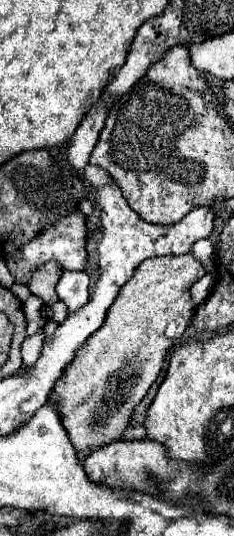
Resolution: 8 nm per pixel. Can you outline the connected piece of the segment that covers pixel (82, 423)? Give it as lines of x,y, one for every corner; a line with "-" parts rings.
191,253
179,257
147,259
135,271
135,275
121,287
115,303
109,307
105,323
95,331
75,353
75,359
67,365
67,371
57,379
55,389
51,391
51,401
57,405
61,423
77,451
97,449
115,439
121,439
125,429
131,423
135,405
145,397
153,381
159,377
167,351
187,329
195,305
191,301
191,285
205,275
205,269

